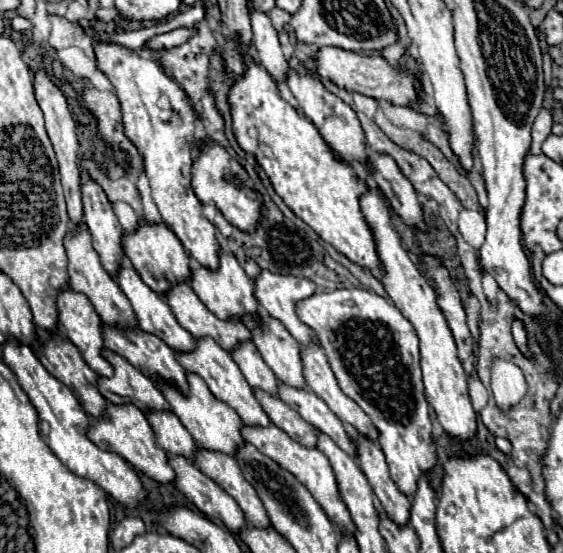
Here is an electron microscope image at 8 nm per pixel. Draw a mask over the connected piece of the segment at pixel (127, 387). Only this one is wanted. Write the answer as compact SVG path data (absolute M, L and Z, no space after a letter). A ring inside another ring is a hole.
M104 348L102 358L114 368L114 376L98 378L98 390L108 402L132 402L140 410L168 410L166 398L138 368L134 368L124 356Z

